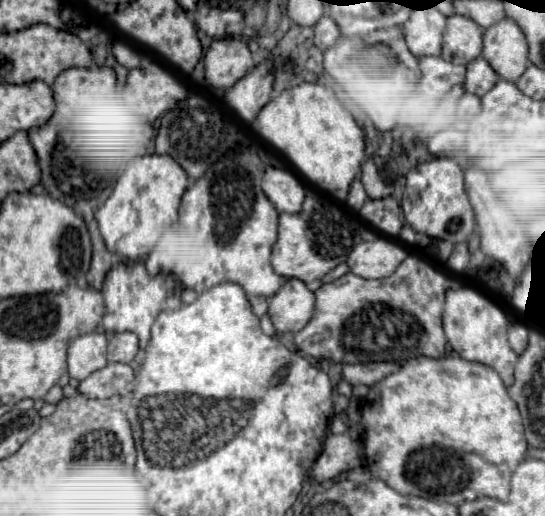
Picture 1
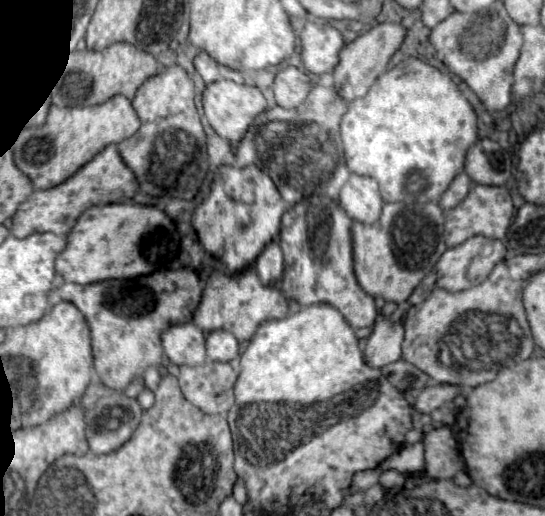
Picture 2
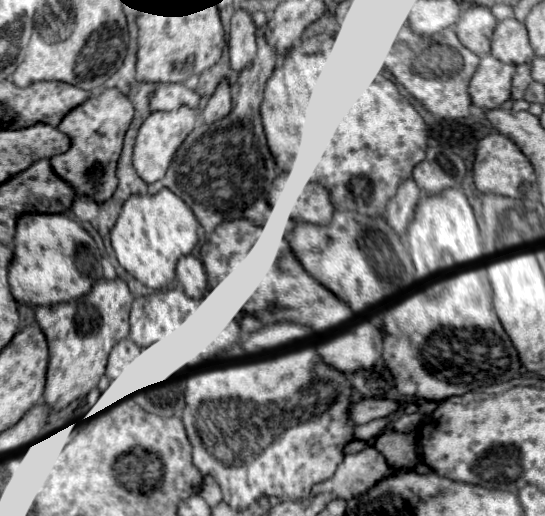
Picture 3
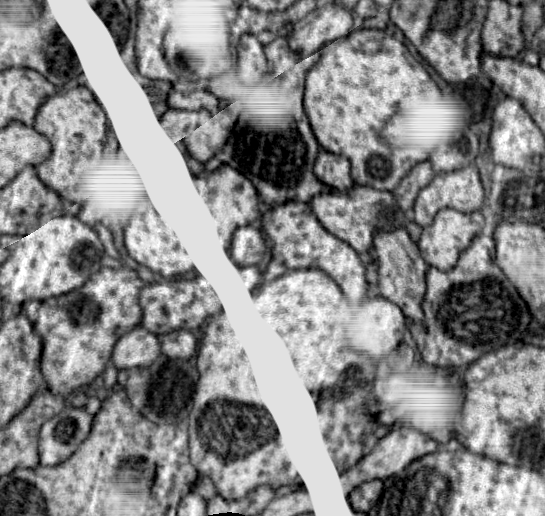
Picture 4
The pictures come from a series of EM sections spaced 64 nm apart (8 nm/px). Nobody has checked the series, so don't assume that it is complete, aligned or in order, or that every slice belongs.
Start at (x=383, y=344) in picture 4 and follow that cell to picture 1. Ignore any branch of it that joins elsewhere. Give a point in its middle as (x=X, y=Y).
(x=292, y=305)

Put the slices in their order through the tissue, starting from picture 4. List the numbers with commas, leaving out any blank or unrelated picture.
4, 3, 2, 1

